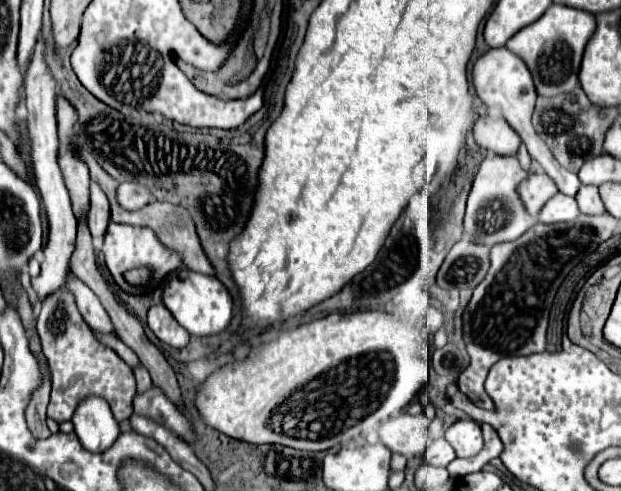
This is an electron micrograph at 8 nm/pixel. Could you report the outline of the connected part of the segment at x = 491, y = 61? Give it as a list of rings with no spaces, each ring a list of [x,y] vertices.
[[[506,47],[490,49],[474,63],[472,77],[474,77],[474,87],[476,87],[478,97],[488,107],[498,107],[502,111],[502,115],[510,123],[510,127],[522,137],[522,141],[528,147],[528,153],[532,155],[532,159],[536,159],[546,169],[546,173],[556,181],[560,193],[576,195],[578,187],[582,185],[578,175],[568,171],[568,169],[564,169],[554,159],[554,155],[550,153],[546,143],[542,143],[542,139],[538,137],[538,133],[534,131],[532,123],[530,123],[530,117],[532,117],[532,111],[534,111],[534,103],[536,103],[536,87],[534,87],[534,81],[530,77],[530,69],[526,67],[526,63],[518,55],[514,55],[510,49],[506,49]]]

